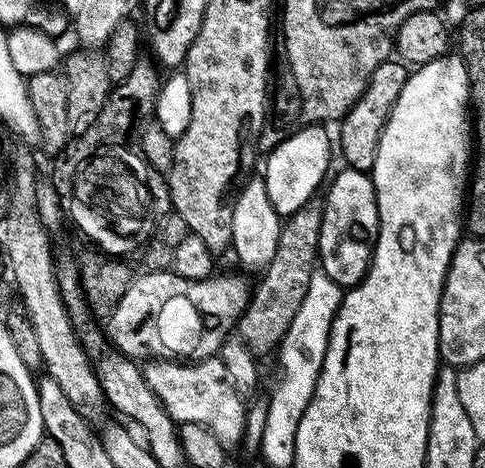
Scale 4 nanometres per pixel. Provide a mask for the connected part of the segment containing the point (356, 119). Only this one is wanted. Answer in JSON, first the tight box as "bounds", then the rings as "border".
{"bounds":[342,61,409,173],"border":[[[388,61],[381,64],[371,74],[371,82],[356,99],[354,107],[342,120],[343,127],[343,155],[348,159],[350,166],[358,171],[371,173],[376,170],[375,158],[381,155],[381,136],[386,132],[387,120],[395,102],[401,97],[409,78],[408,64],[402,61]]]}

